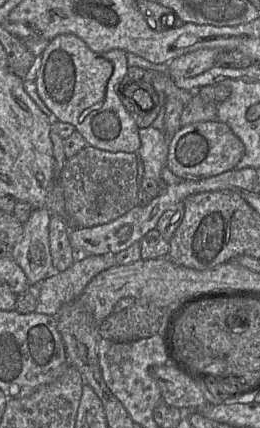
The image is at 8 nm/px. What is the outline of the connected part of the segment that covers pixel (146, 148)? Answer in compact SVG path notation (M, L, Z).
M153 126L139 128L141 146L137 156L144 164L145 172L141 178L161 178L161 171L166 167L169 152L169 137L164 131Z

